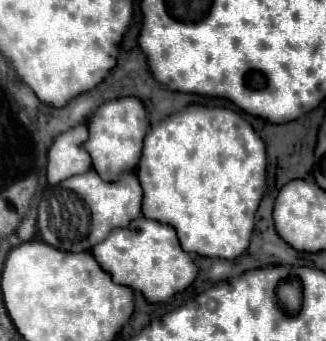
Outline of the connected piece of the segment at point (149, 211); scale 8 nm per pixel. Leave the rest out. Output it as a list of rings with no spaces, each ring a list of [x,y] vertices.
[[[188,104],[184,110],[164,118],[146,134],[136,174],[144,188],[142,214],[152,220],[168,220],[168,224],[180,232],[180,244],[184,244],[188,252],[234,260],[248,248],[254,216],[266,188],[266,144],[238,112]]]

